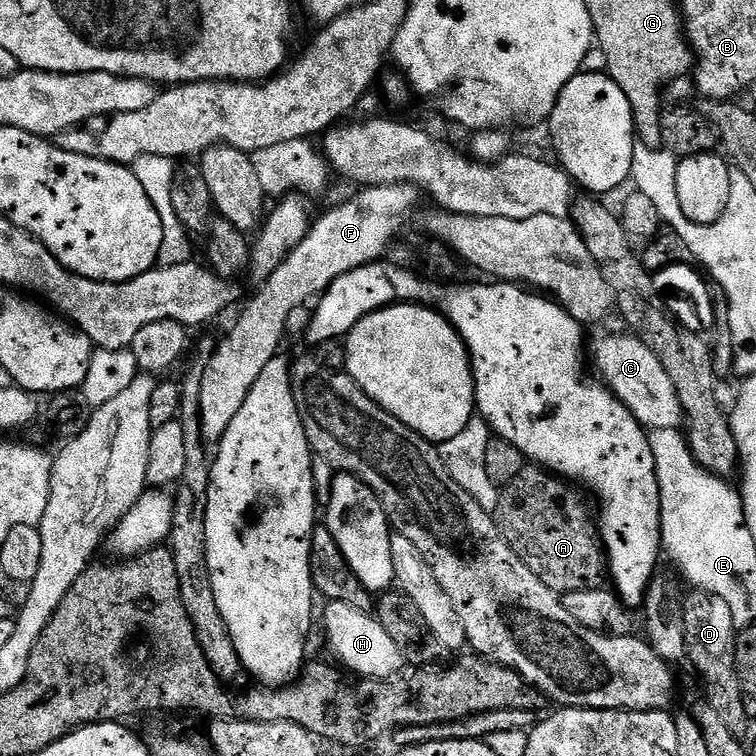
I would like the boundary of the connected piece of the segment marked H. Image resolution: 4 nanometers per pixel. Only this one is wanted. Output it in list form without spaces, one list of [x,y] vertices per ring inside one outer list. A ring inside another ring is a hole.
[[[328,602],[324,608],[324,632],[328,635],[328,644],[332,652],[352,672],[360,676],[372,676],[373,681],[389,680],[391,676],[405,667],[406,661],[402,650],[386,634],[386,630],[375,615],[354,610],[354,606],[346,606],[346,602]]]

